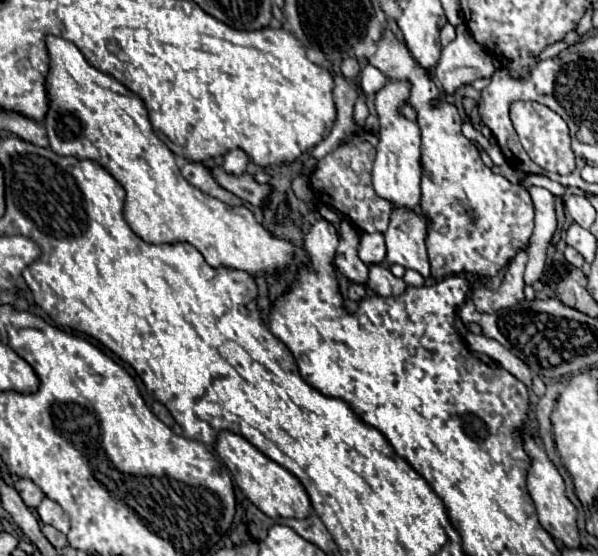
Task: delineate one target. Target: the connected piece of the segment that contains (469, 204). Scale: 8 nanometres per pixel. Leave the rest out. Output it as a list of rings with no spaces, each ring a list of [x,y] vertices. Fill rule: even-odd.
[[[386,31],[384,37],[378,41],[378,51],[370,57],[370,63],[378,67],[386,77],[392,79],[408,79],[412,83],[410,103],[418,111],[418,125],[422,131],[422,199],[420,211],[428,217],[428,237],[426,249],[430,257],[430,275],[432,279],[440,281],[448,275],[478,275],[480,279],[496,277],[520,251],[530,247],[530,237],[534,229],[534,205],[528,191],[522,185],[514,185],[502,175],[492,173],[480,159],[478,147],[466,139],[460,131],[462,119],[454,105],[442,101],[438,107],[432,107],[430,101],[442,95],[442,89],[432,81],[432,77],[416,65],[410,57],[408,49],[398,43],[398,39]]]

